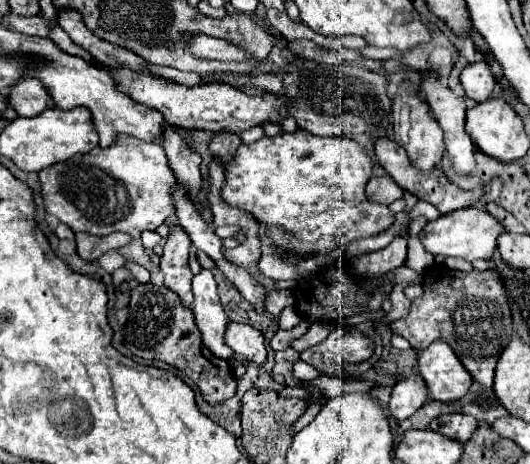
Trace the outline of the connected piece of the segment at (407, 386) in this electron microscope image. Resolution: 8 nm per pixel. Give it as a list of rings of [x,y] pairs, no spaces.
[[[417,372],[411,378],[397,382],[389,400],[389,414],[395,420],[407,420],[427,402],[427,388]]]

